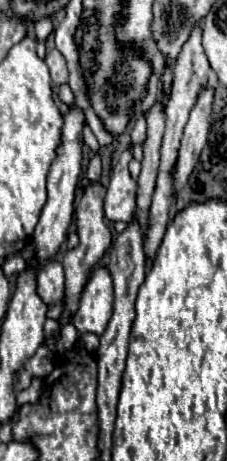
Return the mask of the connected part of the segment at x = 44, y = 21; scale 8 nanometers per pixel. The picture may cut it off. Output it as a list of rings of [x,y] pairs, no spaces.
[[[43,16],[41,20],[35,22],[35,34],[37,34],[37,40],[45,40],[51,32],[53,32],[53,24],[51,24],[51,18],[49,18],[49,16]]]

